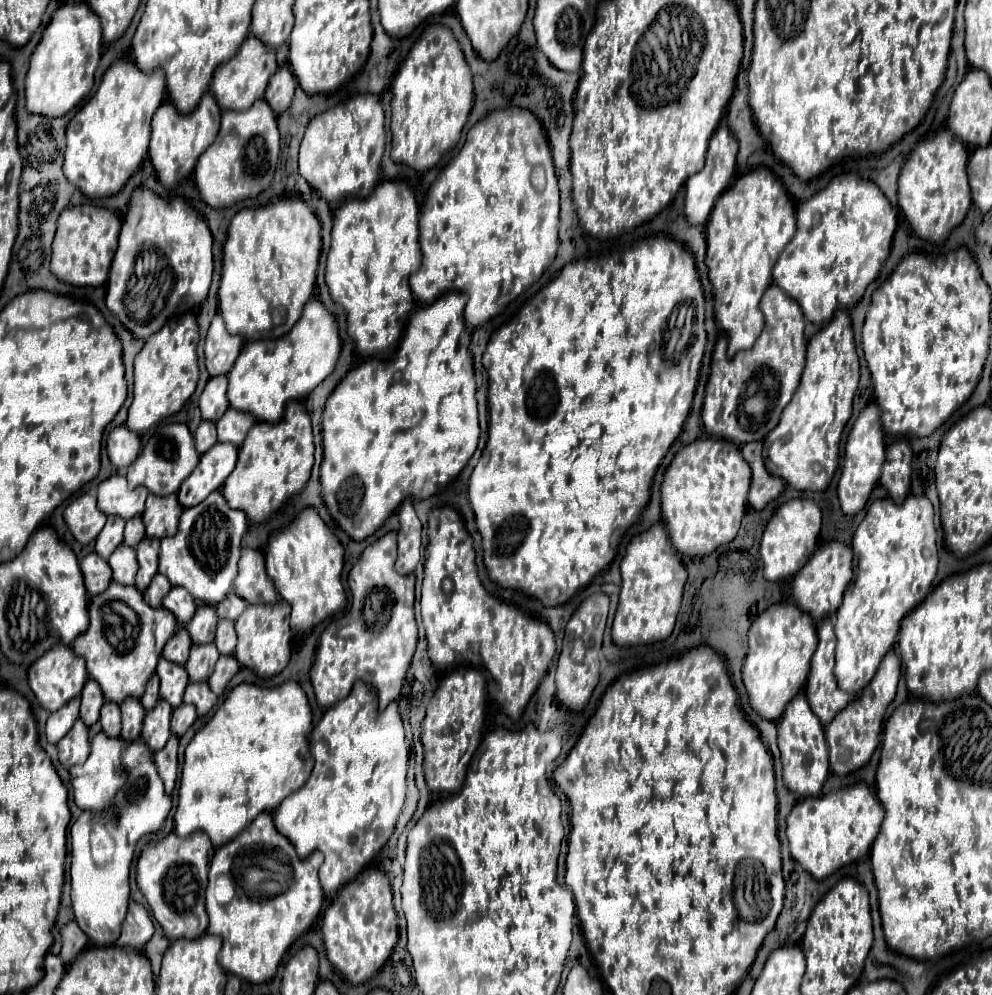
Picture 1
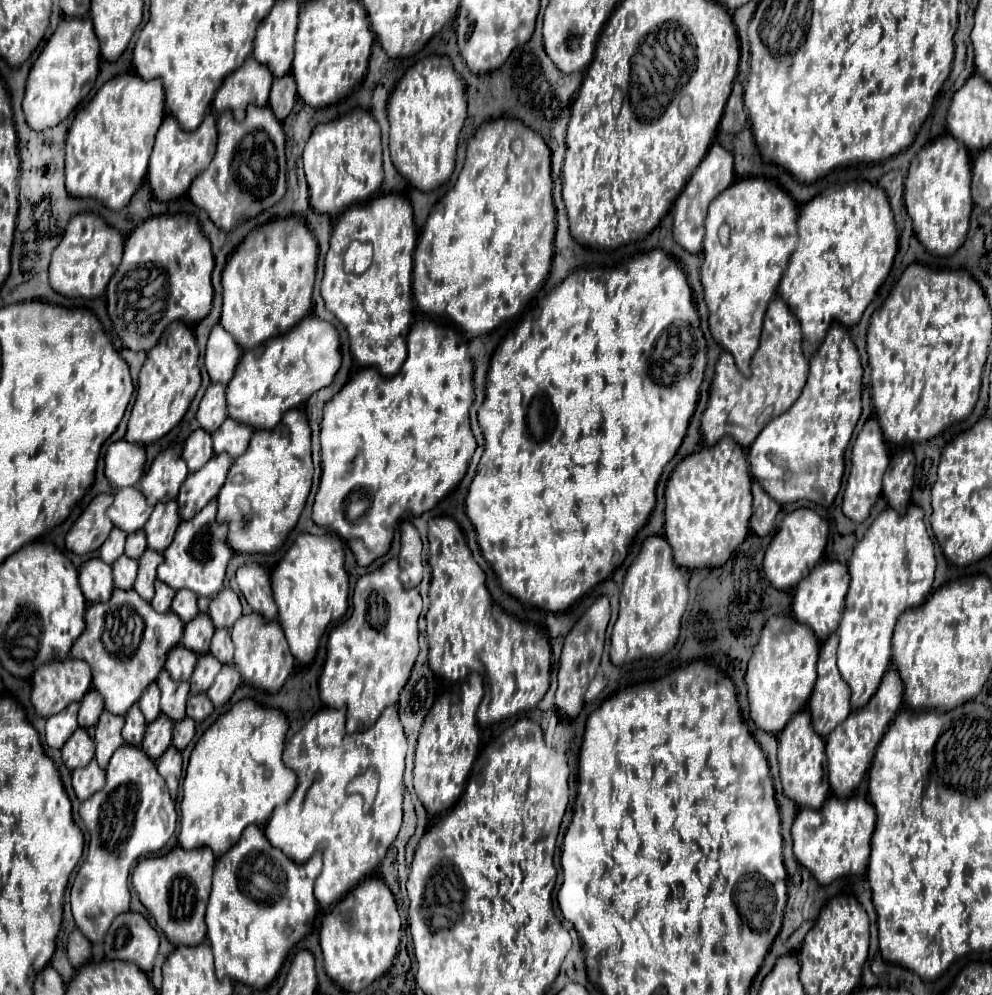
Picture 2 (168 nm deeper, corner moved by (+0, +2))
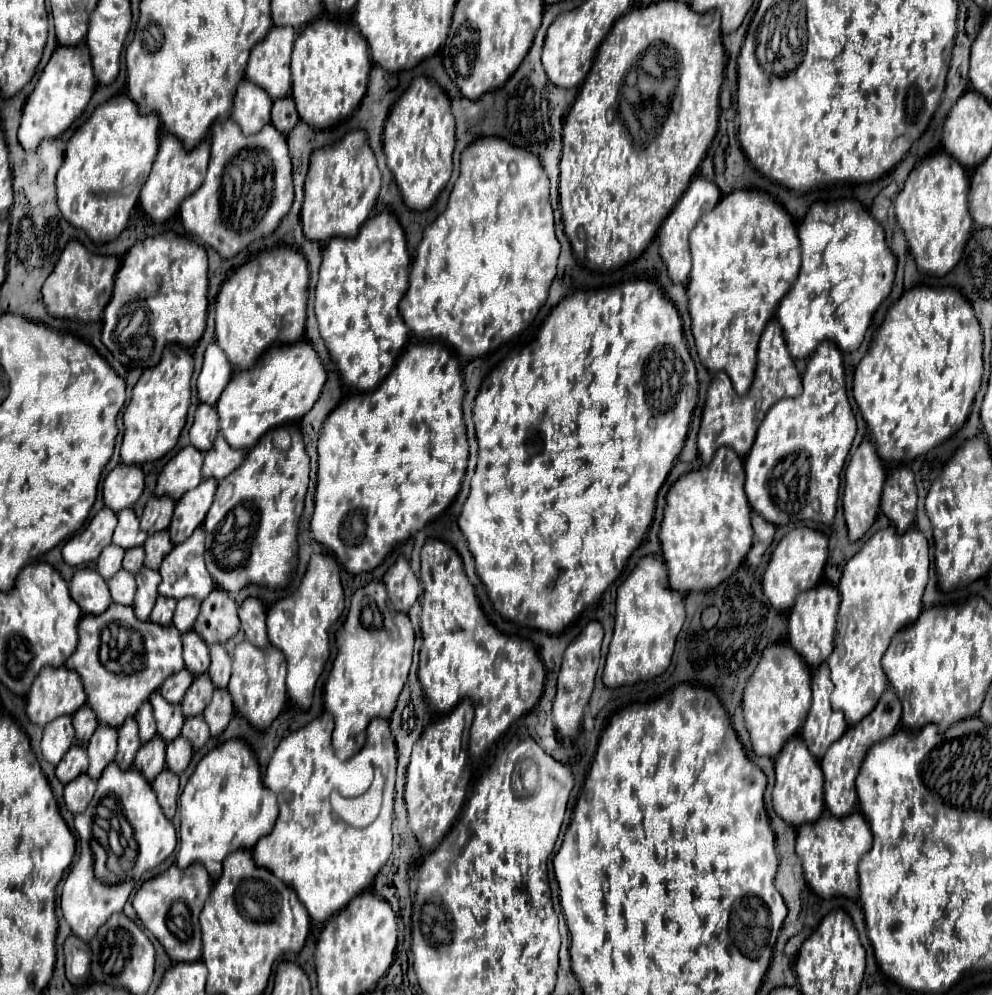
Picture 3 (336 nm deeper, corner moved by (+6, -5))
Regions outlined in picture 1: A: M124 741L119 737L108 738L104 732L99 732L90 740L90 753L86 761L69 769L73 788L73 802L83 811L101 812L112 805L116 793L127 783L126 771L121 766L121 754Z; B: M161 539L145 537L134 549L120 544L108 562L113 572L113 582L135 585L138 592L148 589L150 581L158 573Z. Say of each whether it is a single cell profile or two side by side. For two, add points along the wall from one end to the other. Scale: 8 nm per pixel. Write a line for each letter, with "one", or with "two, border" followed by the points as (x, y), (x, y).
A: one
B: two, border (135, 549), (137, 565), (134, 579), (135, 584)

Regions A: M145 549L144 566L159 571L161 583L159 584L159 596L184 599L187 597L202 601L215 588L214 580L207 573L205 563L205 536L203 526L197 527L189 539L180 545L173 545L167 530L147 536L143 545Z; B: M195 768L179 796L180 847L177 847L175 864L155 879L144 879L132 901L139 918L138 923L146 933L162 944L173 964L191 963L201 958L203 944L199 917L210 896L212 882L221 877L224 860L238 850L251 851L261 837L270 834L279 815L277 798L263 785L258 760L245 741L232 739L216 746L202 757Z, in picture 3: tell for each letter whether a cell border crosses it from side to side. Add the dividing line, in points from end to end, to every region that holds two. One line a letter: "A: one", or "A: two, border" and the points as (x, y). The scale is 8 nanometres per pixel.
A: two, border (175, 546), (162, 559), (158, 567), (159, 570)
B: two, border (174, 864), (186, 868), (194, 862), (199, 862), (212, 881)

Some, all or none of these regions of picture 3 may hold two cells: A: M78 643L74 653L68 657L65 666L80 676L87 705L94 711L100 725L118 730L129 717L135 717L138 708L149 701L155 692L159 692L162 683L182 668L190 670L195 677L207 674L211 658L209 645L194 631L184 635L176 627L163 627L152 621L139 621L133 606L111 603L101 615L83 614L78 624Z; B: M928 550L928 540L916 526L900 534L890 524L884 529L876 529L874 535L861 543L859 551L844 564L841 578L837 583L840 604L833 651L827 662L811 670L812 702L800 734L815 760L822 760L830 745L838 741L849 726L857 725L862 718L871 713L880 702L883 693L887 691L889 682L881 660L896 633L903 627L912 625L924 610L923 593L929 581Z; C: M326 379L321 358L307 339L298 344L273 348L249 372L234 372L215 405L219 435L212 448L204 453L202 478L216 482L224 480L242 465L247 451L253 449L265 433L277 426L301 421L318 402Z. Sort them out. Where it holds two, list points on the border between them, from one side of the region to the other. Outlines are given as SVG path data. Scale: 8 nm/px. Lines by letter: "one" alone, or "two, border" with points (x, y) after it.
A: two, border (181, 635), (182, 657), (185, 667)
B: two, border (827, 662), (833, 685), (830, 693), (830, 705), (843, 714), (845, 722), (849, 725)
C: two, border (219, 434), (234, 448), (242, 448), (246, 451)

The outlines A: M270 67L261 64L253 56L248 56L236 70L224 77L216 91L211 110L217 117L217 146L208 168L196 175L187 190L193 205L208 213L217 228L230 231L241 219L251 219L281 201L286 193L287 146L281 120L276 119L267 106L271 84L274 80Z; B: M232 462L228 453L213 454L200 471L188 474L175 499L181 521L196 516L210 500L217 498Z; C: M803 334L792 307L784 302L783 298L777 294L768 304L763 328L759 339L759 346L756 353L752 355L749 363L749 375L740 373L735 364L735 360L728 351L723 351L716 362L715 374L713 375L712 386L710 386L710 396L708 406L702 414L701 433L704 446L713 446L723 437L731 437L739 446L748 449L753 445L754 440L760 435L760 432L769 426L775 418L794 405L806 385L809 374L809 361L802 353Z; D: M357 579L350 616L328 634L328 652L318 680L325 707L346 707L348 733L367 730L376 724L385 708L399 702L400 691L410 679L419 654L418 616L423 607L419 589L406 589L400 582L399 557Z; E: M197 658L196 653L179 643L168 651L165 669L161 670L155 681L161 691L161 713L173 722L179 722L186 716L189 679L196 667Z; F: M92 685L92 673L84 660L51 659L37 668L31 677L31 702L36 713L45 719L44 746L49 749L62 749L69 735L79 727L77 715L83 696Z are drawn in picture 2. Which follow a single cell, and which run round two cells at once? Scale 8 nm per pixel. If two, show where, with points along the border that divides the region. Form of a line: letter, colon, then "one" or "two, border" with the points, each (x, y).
A: two, border (266, 106), (249, 104), (242, 118), (237, 118), (229, 109), (223, 109), (216, 114)
B: one
C: one
D: one
E: two, border (164, 669), (174, 679), (188, 681)
F: two, border (79, 702), (72, 701), (45, 719)

